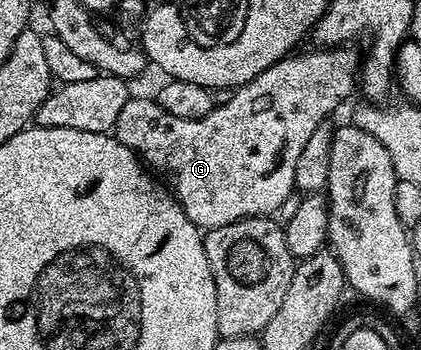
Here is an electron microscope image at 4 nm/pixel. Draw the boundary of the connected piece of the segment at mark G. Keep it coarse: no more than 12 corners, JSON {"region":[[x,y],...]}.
{"region":[[354,44],[284,57],[183,120],[131,96],[112,133],[203,232],[295,193],[359,85]]}

